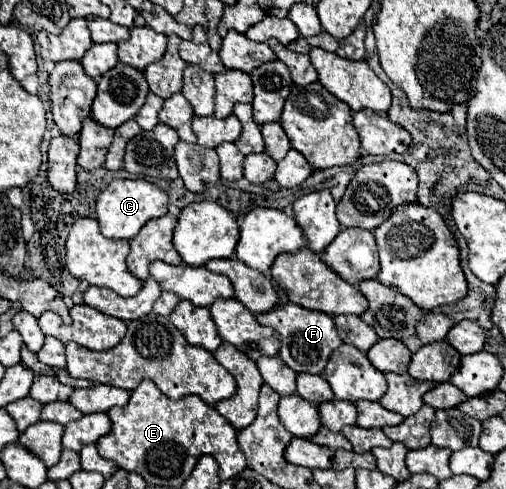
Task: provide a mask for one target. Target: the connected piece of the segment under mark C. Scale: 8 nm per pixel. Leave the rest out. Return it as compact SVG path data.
M114 180L106 190L98 194L96 200L96 220L100 232L112 240L130 240L140 232L140 228L168 212L168 194L156 188L148 180Z

